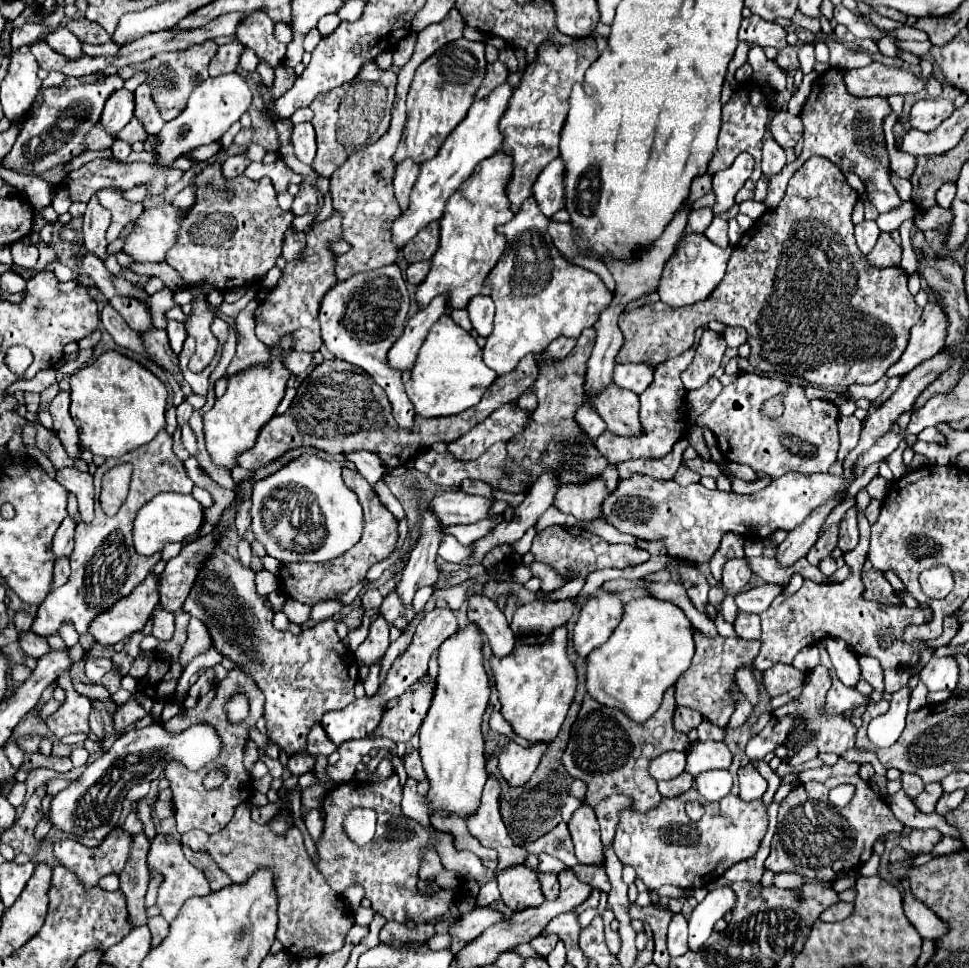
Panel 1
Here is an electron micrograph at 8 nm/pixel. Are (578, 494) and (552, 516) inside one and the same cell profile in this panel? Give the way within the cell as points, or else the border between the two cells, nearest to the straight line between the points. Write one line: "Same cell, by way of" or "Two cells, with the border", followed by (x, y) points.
Two cells, with the border (554, 504), (555, 507), (558, 510), (560, 510), (560, 512), (566, 513), (577, 519), (577, 521), (579, 521), (579, 523), (581, 524), (581, 527)

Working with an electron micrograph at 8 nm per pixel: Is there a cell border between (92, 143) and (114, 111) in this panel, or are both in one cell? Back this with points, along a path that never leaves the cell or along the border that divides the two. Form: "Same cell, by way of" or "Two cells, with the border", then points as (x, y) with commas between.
Two cells, with the border (99, 123), (100, 128), (104, 129), (105, 135), (115, 138)

